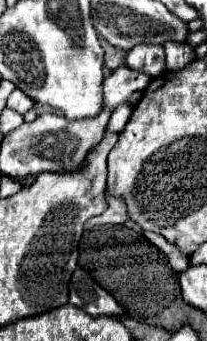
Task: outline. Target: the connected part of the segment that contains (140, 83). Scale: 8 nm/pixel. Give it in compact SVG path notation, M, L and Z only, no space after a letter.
M120 65L116 71L112 71L110 77L102 81L104 107L114 109L120 103L126 103L134 91L144 91L148 83L150 83L150 75L134 71L128 65Z

